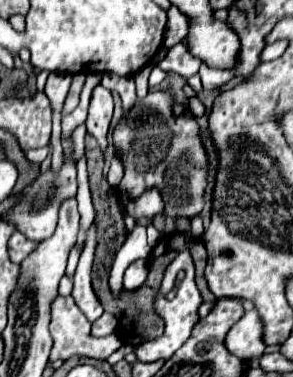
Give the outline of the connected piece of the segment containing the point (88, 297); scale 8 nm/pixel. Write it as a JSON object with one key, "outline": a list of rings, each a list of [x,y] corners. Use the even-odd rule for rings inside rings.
{"outline":[[[91,225],[89,235],[87,235],[87,243],[83,247],[83,253],[81,253],[77,271],[75,271],[75,285],[73,285],[75,303],[79,305],[79,309],[85,313],[85,317],[91,323],[103,315],[103,307],[101,307],[101,303],[95,297],[93,287],[91,287],[91,265],[93,265],[95,245],[97,245],[97,241],[95,241],[95,225]]]}

